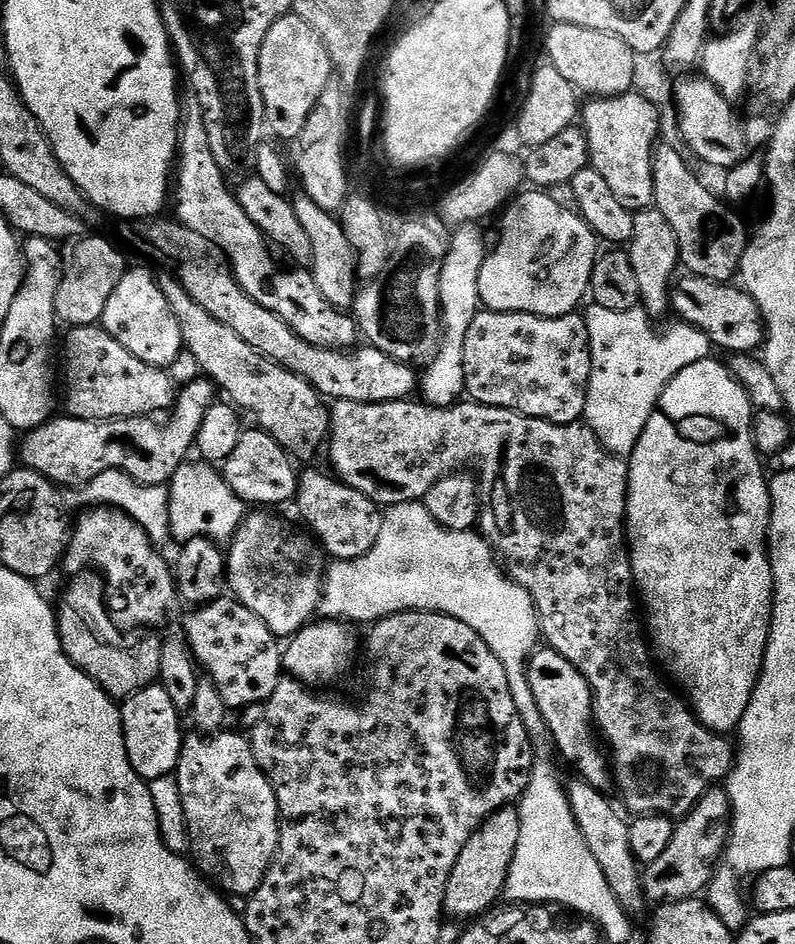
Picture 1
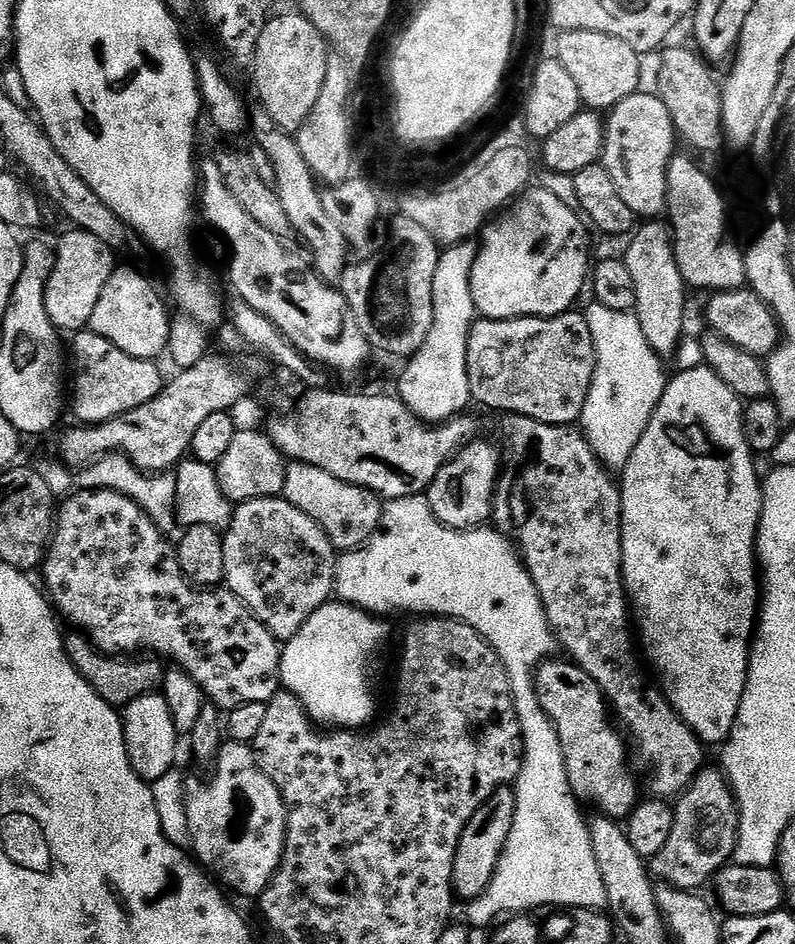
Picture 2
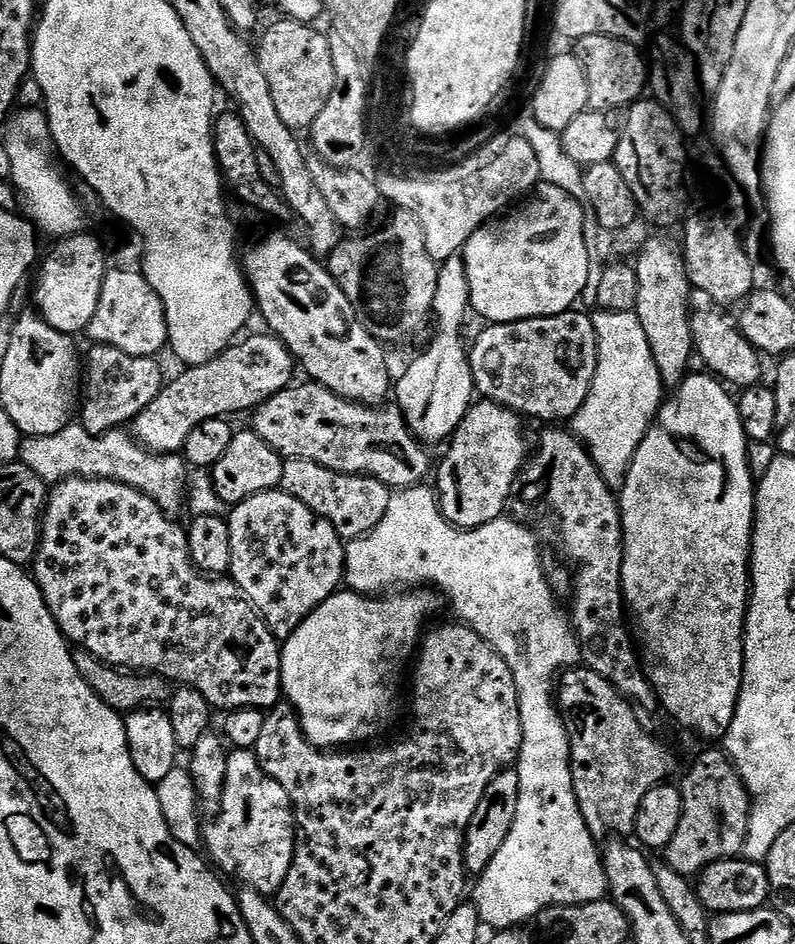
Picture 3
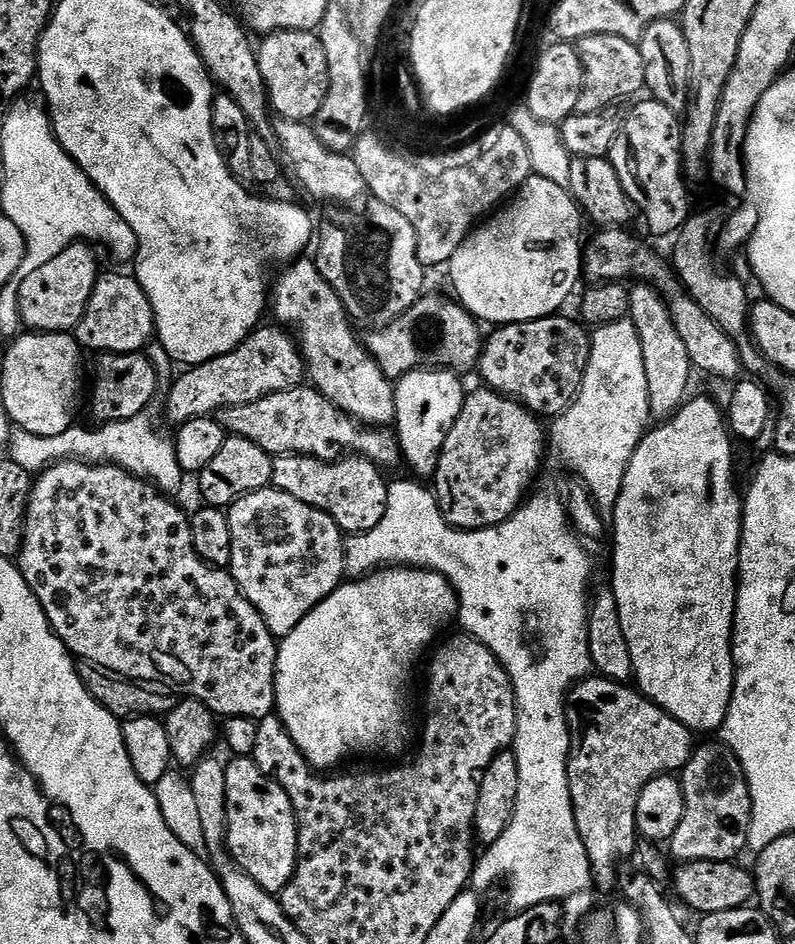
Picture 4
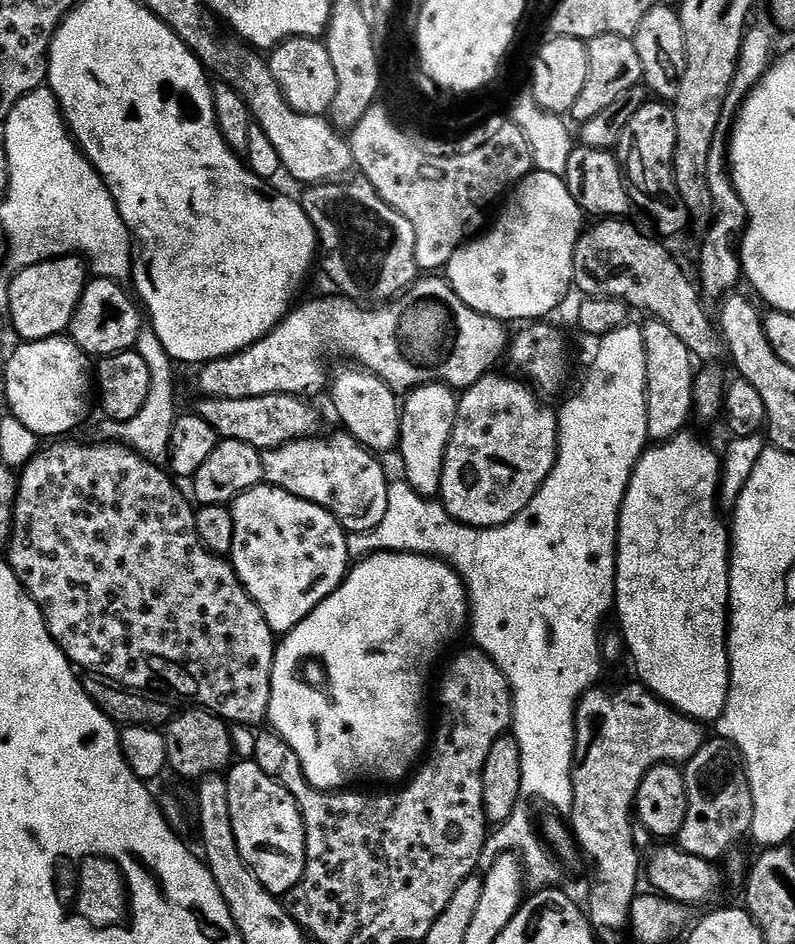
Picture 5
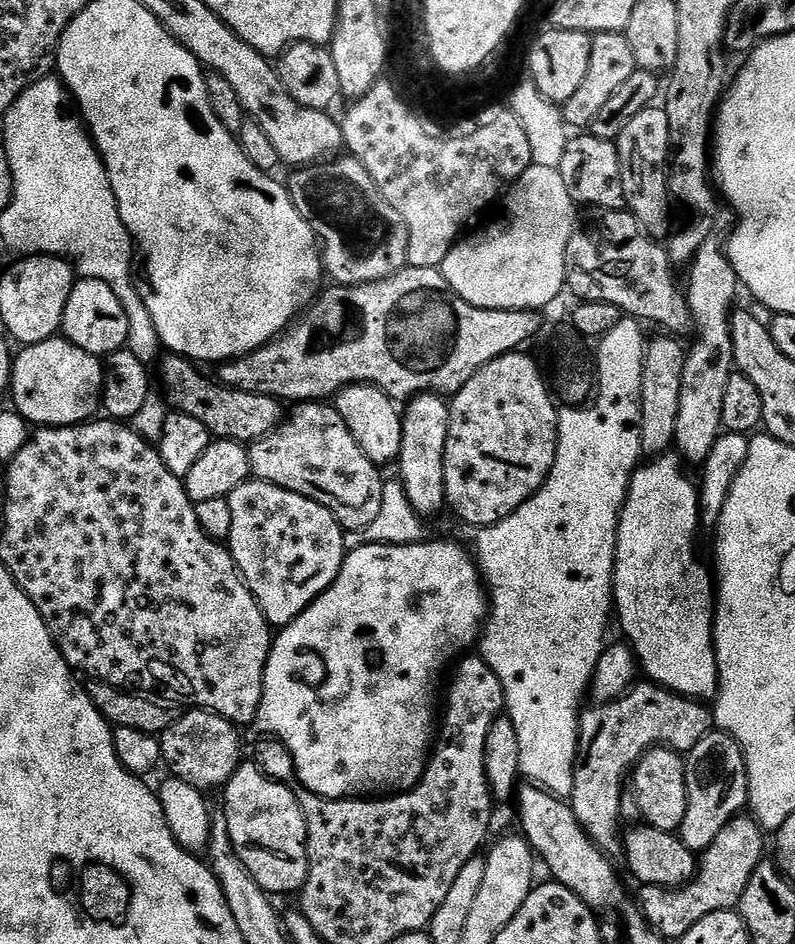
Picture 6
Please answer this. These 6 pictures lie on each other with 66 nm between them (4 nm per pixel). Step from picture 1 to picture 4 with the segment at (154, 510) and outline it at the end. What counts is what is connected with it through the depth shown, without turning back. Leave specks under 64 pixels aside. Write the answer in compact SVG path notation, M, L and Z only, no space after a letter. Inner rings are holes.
M153 402L143 412L134 414L134 418L106 422L95 426L96 428L83 428L83 423L77 422L62 430L62 434L53 436L30 434L30 430L13 427L6 449L7 459L18 462L22 470L33 474L39 474L62 460L83 460L86 464L113 464L148 481L165 494L176 494L172 492L183 486L186 473L182 466L178 466L173 437L169 433L167 436L160 429L162 408L158 405L159 403Z

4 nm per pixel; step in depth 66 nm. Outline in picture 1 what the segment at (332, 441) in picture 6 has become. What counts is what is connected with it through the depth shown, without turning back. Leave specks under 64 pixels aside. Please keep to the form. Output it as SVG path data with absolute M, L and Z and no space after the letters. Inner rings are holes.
M301 471L296 486L294 507L300 511L301 518L308 523L307 531L315 537L320 547L332 560L357 560L372 549L374 542L378 542L378 533L382 531L384 512L381 505L366 498L366 494L358 494L358 490L354 490L348 484L343 484L335 475L327 475L322 472Z

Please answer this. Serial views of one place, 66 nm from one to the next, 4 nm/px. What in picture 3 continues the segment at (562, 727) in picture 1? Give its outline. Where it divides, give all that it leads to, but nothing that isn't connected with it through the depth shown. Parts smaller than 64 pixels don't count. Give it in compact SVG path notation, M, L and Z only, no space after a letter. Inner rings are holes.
M577 666L559 673L554 699L566 726L574 794L586 826L597 838L631 837L642 798L671 777L675 754L640 725L637 709L594 670Z

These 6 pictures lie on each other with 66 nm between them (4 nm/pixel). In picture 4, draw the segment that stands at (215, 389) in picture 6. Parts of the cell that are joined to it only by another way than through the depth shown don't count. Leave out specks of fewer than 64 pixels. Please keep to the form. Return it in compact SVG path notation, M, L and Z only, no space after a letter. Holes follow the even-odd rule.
M301 386L282 390L278 394L270 394L266 398L258 398L258 402L246 402L246 406L230 406L215 413L215 420L224 428L225 433L250 438L254 446L262 446L273 458L278 456L313 456L316 460L339 460L349 454L362 456L371 464L381 470L401 467L402 455L400 452L400 440L391 427L373 428L367 424L361 424L359 420L353 420L334 402L330 402L321 392L311 386Z

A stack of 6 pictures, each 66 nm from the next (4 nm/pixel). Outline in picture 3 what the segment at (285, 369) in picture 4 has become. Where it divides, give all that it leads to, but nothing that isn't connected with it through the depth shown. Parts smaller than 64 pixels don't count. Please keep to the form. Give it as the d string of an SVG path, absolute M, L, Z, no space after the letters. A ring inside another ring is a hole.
M263 334L241 339L210 362L185 367L169 379L160 393L130 421L130 431L150 452L176 454L181 451L198 422L210 418L232 418L235 412L251 413L259 404L293 383L294 361L290 350L276 336Z

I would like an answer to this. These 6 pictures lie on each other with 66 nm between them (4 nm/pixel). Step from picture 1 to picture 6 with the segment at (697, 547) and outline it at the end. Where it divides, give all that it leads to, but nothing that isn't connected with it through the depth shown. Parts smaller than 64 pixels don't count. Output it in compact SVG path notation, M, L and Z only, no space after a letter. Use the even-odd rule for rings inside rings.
M665 454L649 459L643 466L637 467L632 481L628 483L628 496L624 500L624 508L620 511L620 525L616 531L616 569L612 579L614 593L614 612L620 615L620 628L624 631L623 639L627 641L649 681L658 684L662 688L668 688L671 692L677 692L680 696L687 696L689 700L708 702L715 697L720 686L720 671L718 670L718 658L716 657L716 602L718 588L714 583L713 573L696 557L696 539L702 533L700 523L700 493L701 489L684 473L685 465L681 457L676 454Z

